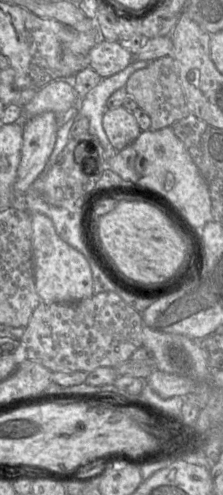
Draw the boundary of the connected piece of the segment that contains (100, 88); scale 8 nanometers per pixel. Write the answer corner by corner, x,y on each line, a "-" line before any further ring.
133,60
122,71
102,78
100,83
90,90
85,97
78,99
78,113
89,119
88,132
95,135
105,150
113,150
104,128
103,115
108,98
118,89
125,87
129,77
137,70
145,68
151,61

